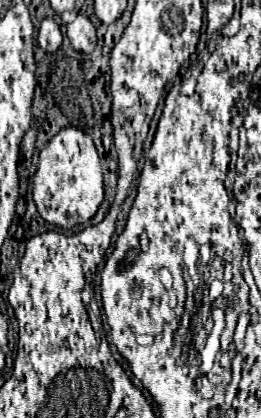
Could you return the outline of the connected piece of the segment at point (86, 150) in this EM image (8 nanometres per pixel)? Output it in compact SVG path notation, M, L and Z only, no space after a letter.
M62 128L38 156L38 170L32 178L32 194L40 216L56 228L74 228L88 222L104 200L102 166L94 142L82 130Z

